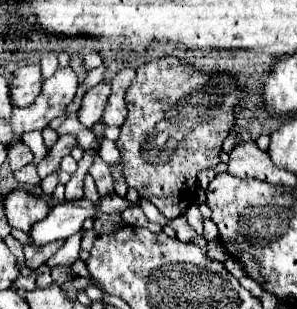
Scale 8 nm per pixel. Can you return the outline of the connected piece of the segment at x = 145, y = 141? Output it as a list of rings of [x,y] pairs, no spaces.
[[[162,57],[138,67],[136,79],[126,93],[128,117],[120,127],[120,139],[116,141],[116,147],[120,149],[122,161],[126,165],[126,183],[136,187],[140,197],[152,201],[164,217],[174,219],[184,215],[196,199],[194,193],[198,189],[198,173],[220,163],[222,143],[236,119],[234,109],[242,105],[244,97],[246,87],[238,85],[234,75],[228,71],[204,73],[192,65],[182,65],[176,57]]]

